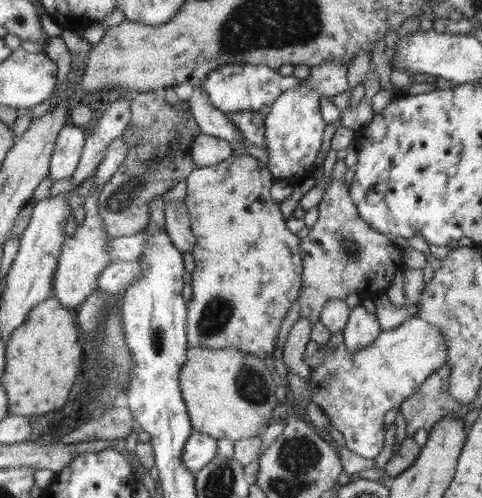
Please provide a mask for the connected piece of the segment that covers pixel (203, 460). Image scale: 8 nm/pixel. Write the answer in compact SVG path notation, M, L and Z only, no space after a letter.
M192 431L182 451L182 465L196 474L206 468L218 454L217 439L202 432Z

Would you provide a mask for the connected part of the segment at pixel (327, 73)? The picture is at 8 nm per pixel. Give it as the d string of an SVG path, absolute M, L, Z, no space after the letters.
M329 60L311 67L310 74L303 79L299 87L289 88L271 104L270 112L265 116L265 141L267 142L267 167L274 180L283 180L295 187L306 178L313 178L316 156L327 123L323 119L320 96L332 97L351 91L348 86L347 66L344 60Z

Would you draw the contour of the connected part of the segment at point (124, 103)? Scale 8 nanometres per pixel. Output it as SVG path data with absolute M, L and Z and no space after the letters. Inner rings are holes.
M123 93L120 99L110 101L102 117L95 119L86 129L85 145L74 170L71 180L71 190L77 194L78 185L84 182L105 156L105 149L111 140L122 137L131 119L131 104Z

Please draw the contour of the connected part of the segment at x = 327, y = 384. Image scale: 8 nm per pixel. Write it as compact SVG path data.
M419 316L409 318L398 328L382 331L378 340L370 347L360 352L350 352L343 343L334 350L322 352L324 362L312 368L307 380L310 387L312 403L317 404L328 417L329 424L338 432L342 432L346 446L362 458L375 459L384 448L385 429L382 427L384 417L391 409L401 407L411 395L421 387L421 384L438 368L448 362L448 347L442 330L422 320Z

